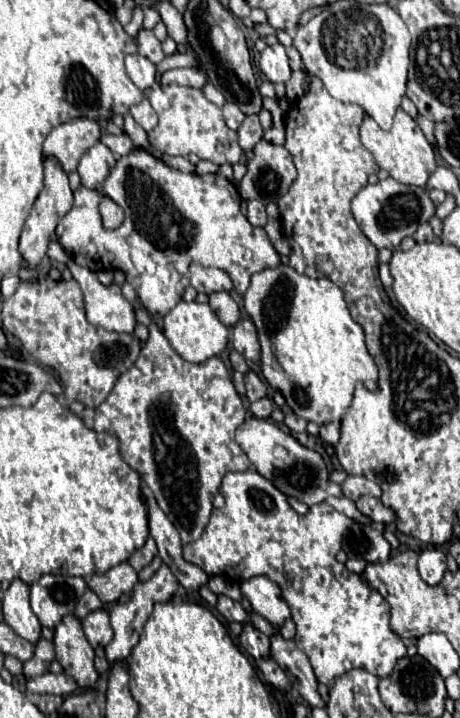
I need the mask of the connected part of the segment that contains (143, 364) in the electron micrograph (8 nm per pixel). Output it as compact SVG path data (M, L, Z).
M151 324L151 326L149 326L149 340L143 344L141 356L137 358L137 362L135 362L125 374L121 374L121 376L117 378L117 382L115 382L111 394L107 396L107 400L95 410L95 430L97 430L97 432L113 432L113 434L119 438L123 460L143 476L143 480L145 480L147 488L153 492L153 496L155 496L155 500L157 500L157 504L159 504L159 508L167 514L167 518L169 518L169 520L173 522L173 526L179 530L183 544L189 544L189 542L197 540L197 538L203 534L203 530L205 530L205 526L207 526L207 522L209 522L211 510L213 510L213 504L211 504L211 502L213 502L215 494L219 492L219 486L221 486L223 476L225 476L227 472L233 472L233 470L235 470L235 472L243 472L243 470L249 470L249 468L251 468L251 464L249 464L245 452L241 452L239 444L235 442L235 430L237 430L237 426L243 424L245 416L247 416L247 412L245 412L245 406L243 406L243 402L241 402L241 398L239 398L239 394L237 394L237 390L232 382L231 371L227 370L227 366L223 364L221 358L213 356L213 358L209 358L207 362L189 364L189 362L185 362L185 360L171 348L171 344L169 344L167 338L163 336L163 332L157 328L157 324Z

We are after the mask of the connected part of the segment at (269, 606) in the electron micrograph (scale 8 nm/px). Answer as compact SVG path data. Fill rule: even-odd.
M255 576L253 580L247 580L241 584L241 592L247 596L253 610L273 626L281 628L283 622L291 618L289 606L281 596L281 588L277 588L277 584L273 584L273 580L267 576Z

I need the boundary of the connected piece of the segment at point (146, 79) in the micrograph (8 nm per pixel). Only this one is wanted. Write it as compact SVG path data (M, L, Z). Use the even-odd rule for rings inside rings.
M129 54L129 56L125 58L125 70L127 70L131 82L133 82L139 90L143 90L143 92L147 92L147 90L155 84L157 68L155 68L153 62L145 60L145 56Z

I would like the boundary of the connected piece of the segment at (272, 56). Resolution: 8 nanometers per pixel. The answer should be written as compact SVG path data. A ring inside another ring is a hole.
M283 44L267 46L261 52L261 62L259 64L261 64L261 72L273 84L287 82L291 78L291 68L289 68L289 62L287 62L287 54L285 54L285 46Z

